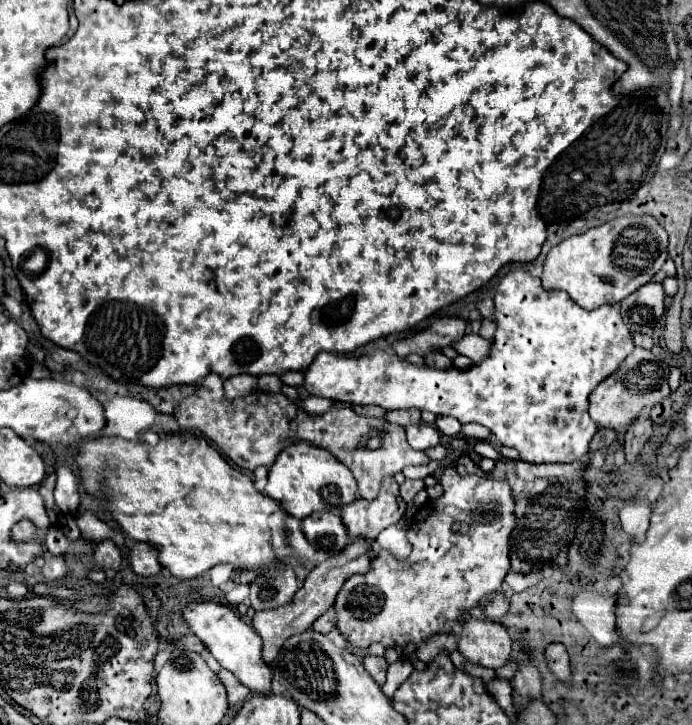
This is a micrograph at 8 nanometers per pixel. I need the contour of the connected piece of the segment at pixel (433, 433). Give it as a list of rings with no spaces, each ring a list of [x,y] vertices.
[[[410,424],[410,426],[406,426],[406,438],[408,438],[408,444],[416,450],[426,450],[426,448],[436,446],[440,442],[438,430],[428,426],[428,424]]]

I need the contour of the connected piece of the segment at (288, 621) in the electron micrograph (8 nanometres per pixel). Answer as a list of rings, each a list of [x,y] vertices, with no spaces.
[[[354,540],[346,550],[332,554],[330,558],[326,558],[324,562],[320,562],[306,578],[304,586],[296,592],[296,596],[292,598],[290,604],[280,606],[280,608],[272,608],[272,610],[260,610],[254,614],[252,618],[252,626],[254,630],[260,634],[262,638],[262,662],[270,666],[270,662],[276,658],[280,646],[284,644],[284,640],[296,632],[304,632],[310,630],[314,620],[320,618],[328,608],[332,608],[336,594],[340,592],[342,584],[352,576],[352,574],[360,574],[360,572],[368,572],[368,564],[370,564],[370,556],[368,552],[368,544],[360,544],[360,540]]]

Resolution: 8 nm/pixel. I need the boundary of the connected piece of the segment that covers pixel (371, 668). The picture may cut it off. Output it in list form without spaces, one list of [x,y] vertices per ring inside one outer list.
[[[364,654],[364,668],[372,674],[372,678],[382,686],[386,680],[386,668],[388,662],[384,656],[372,656],[372,654]]]

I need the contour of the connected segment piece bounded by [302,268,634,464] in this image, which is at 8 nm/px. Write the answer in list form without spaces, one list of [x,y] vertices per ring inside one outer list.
[[[514,268],[510,270],[506,276],[502,276],[502,280],[498,282],[496,294],[494,294],[494,314],[492,320],[496,324],[496,334],[494,334],[494,342],[490,346],[490,354],[488,360],[482,360],[478,364],[472,364],[466,370],[458,370],[458,368],[448,368],[448,370],[436,370],[436,368],[428,368],[428,366],[414,366],[410,362],[400,360],[394,352],[384,352],[384,350],[374,350],[370,354],[362,354],[356,358],[342,358],[342,354],[332,354],[332,352],[320,352],[316,354],[316,360],[304,370],[304,388],[308,394],[312,396],[322,396],[328,400],[338,400],[338,402],[348,402],[348,404],[376,404],[382,406],[386,410],[396,410],[396,408],[418,408],[418,410],[430,410],[434,414],[442,414],[442,416],[454,416],[460,424],[468,424],[468,422],[478,422],[486,428],[490,428],[490,432],[504,444],[504,446],[512,446],[518,450],[518,460],[522,462],[532,462],[532,464],[542,464],[542,462],[576,462],[580,460],[584,454],[588,454],[588,444],[592,440],[592,436],[598,430],[598,424],[590,418],[588,414],[588,394],[592,392],[592,388],[596,388],[600,384],[600,380],[608,378],[610,372],[614,372],[620,362],[634,350],[634,340],[632,340],[632,332],[626,328],[626,324],[622,322],[620,310],[618,306],[610,306],[606,304],[604,308],[596,308],[596,310],[584,310],[580,308],[564,290],[546,290],[540,282],[540,278],[532,276],[526,270]]]

